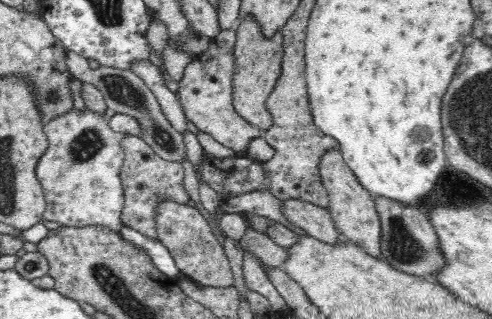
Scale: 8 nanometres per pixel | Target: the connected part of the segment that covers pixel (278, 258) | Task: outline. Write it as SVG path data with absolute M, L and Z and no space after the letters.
M242 211L238 214L246 223L246 232L239 240L241 247L244 249L244 252L256 254L258 258L268 264L280 268L286 258L290 258L290 253L286 253L284 247L278 246L268 235L256 230L249 218L250 215L247 211Z

